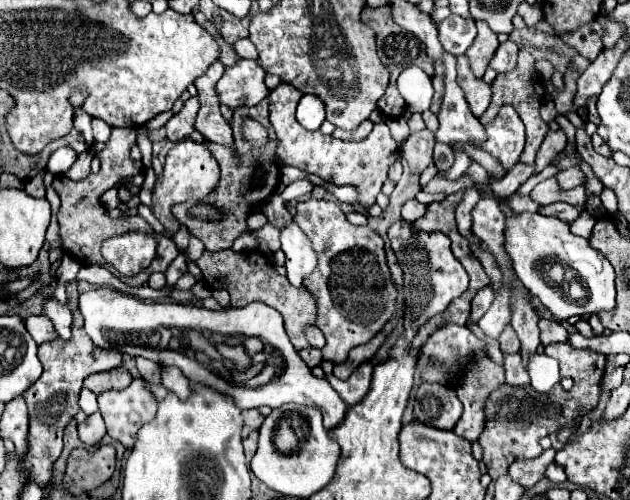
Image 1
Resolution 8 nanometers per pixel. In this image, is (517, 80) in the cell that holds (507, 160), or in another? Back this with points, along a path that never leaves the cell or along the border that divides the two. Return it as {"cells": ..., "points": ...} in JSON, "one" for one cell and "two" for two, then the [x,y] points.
{"cells":"two","points":[[504,104],[511,105],[513,106],[513,108],[515,108],[517,114],[519,114],[521,120],[524,122],[526,128],[526,144],[518,163]]}

